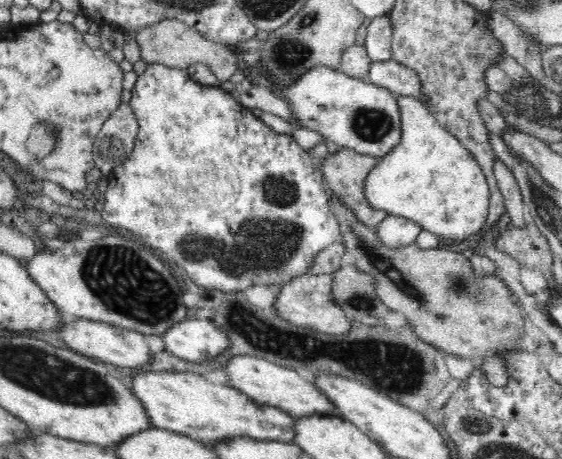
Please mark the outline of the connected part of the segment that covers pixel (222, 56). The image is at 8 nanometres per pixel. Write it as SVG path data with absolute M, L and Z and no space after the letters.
M164 19L146 27L136 29L140 59L148 64L161 63L173 68L187 69L192 63L206 63L210 71L220 82L228 81L238 68L236 55L226 49L221 43L205 39L193 27L178 21L177 19Z

